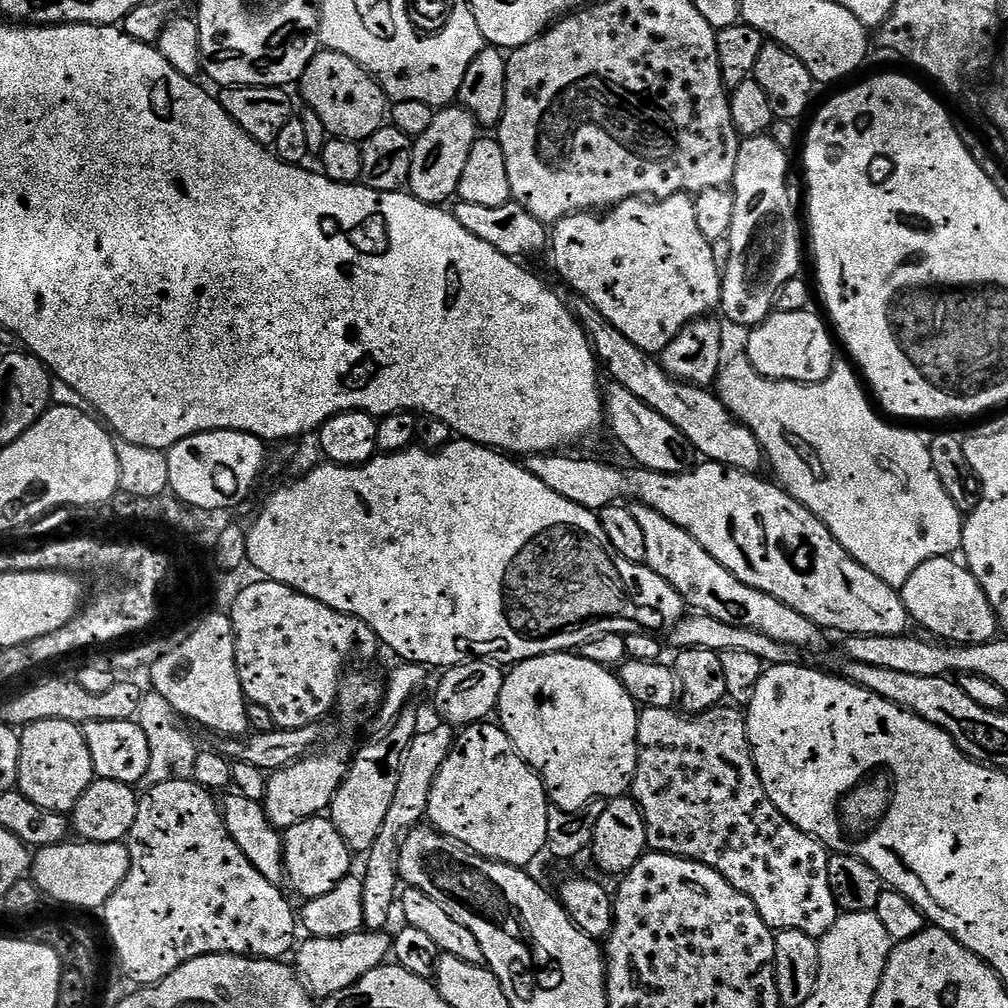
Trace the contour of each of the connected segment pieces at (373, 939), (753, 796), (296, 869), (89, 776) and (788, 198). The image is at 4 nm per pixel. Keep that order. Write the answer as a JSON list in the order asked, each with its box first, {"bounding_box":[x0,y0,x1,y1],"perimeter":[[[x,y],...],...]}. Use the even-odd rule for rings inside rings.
[{"bounding_box":[294,930,392,998],"perimeter":[[[361,930],[342,938],[308,936],[295,949],[294,967],[309,993],[316,998],[327,998],[354,986],[370,970],[379,968],[389,959],[392,940],[384,930]]]},{"bounding_box":[630,706,838,937],"perimeter":[[[717,706],[709,712],[699,714],[685,714],[676,708],[646,708],[639,709],[638,718],[638,762],[636,763],[636,775],[632,778],[630,795],[639,805],[646,818],[646,830],[648,831],[648,846],[653,852],[665,852],[671,856],[684,856],[688,860],[696,860],[700,864],[710,866],[734,890],[746,894],[758,906],[758,914],[762,914],[769,928],[785,932],[786,930],[802,930],[807,936],[821,937],[827,934],[830,926],[834,926],[838,909],[836,899],[830,890],[830,874],[828,873],[829,849],[825,848],[819,840],[808,836],[798,826],[785,818],[774,806],[774,802],[768,800],[766,790],[760,781],[760,775],[756,769],[756,763],[752,757],[752,747],[748,741],[748,721],[745,713],[736,706]]]},{"bounding_box":[283,815,354,900],"perimeter":[[[327,815],[311,816],[290,826],[283,833],[283,838],[287,879],[290,884],[292,880],[297,894],[304,900],[330,894],[330,890],[334,890],[334,886],[338,886],[338,882],[342,882],[342,878],[353,871],[354,853]]]},{"bounding_box":[18,720,94,813],"perimeter":[[[43,720],[27,725],[19,738],[18,790],[26,794],[30,802],[42,806],[42,810],[71,813],[94,779],[83,727],[65,720]]]},{"bounding_box":[721,134,806,330],"perimeter":[[[765,134],[762,136],[745,136],[740,141],[740,150],[738,152],[738,166],[733,180],[734,195],[734,222],[730,226],[727,239],[730,242],[730,262],[723,265],[722,275],[724,278],[724,293],[721,296],[722,312],[725,312],[730,319],[736,324],[745,324],[745,329],[751,330],[757,324],[762,323],[766,317],[771,316],[776,308],[776,299],[780,297],[782,286],[786,286],[786,282],[790,282],[790,278],[801,275],[800,255],[806,252],[806,244],[800,241],[800,228],[802,232],[802,212],[796,209],[796,196],[792,193],[792,180],[788,177],[788,159],[789,153],[782,150],[782,146],[778,146],[778,142],[774,142],[771,135]]]}]

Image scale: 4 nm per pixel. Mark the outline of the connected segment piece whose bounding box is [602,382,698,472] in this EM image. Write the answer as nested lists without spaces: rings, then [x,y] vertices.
[[[615,382],[603,389],[604,410],[607,427],[612,427],[616,440],[633,456],[635,463],[641,468],[649,468],[655,472],[688,472],[698,460],[698,453],[692,443],[674,426],[674,422],[666,422],[658,410],[650,410],[642,398],[637,398],[626,390],[626,386]]]

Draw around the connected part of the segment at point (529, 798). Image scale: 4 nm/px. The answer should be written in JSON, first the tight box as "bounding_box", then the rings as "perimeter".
{"bounding_box":[427,722,548,868],"perimeter":[[[481,722],[469,724],[455,737],[452,753],[442,762],[438,778],[430,790],[430,806],[427,819],[450,838],[462,842],[471,852],[524,868],[548,843],[548,790],[540,775],[518,754],[499,723]]]}

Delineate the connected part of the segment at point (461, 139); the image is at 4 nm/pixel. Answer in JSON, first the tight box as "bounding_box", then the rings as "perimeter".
{"bounding_box":[407,106,478,205],"perimeter":[[[444,106],[436,112],[434,122],[426,134],[415,137],[412,146],[412,165],[407,187],[411,195],[423,204],[443,205],[444,200],[455,197],[460,191],[462,170],[466,170],[466,160],[478,138],[478,125],[472,113],[463,106]]]}

